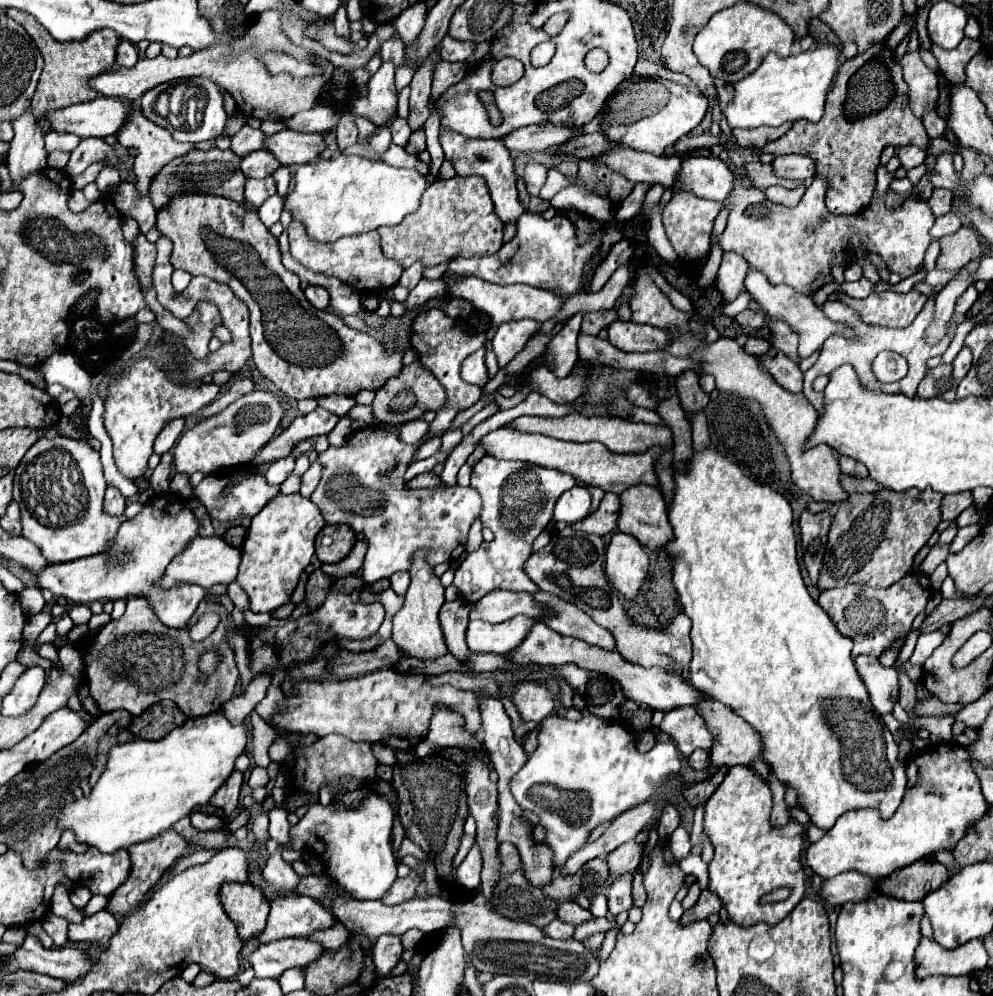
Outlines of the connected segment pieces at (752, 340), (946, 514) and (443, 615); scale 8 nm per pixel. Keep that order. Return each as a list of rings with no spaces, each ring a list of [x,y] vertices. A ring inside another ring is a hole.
[[[748,336],[747,342],[744,346],[744,350],[756,356],[761,356],[768,352],[770,344],[767,340],[756,336]]]
[[[967,492],[967,494],[947,494],[943,498],[943,504],[941,504],[941,518],[943,520],[955,520],[969,506],[973,506],[973,494],[971,492]]]
[[[457,598],[453,602],[445,602],[441,612],[439,612],[439,622],[441,622],[443,634],[445,634],[445,642],[447,642],[449,650],[461,662],[469,654],[469,648],[465,644],[465,632],[467,632],[467,624],[469,624],[469,610],[471,610],[471,604]]]

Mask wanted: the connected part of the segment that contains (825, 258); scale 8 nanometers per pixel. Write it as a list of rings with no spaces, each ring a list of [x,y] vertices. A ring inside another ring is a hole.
[[[815,176],[813,184],[805,190],[799,204],[789,208],[783,204],[769,202],[765,198],[765,192],[761,192],[757,188],[743,188],[737,182],[735,190],[731,192],[731,198],[725,202],[725,206],[731,212],[729,212],[727,228],[719,236],[721,248],[725,252],[735,250],[747,262],[751,262],[753,266],[759,266],[763,270],[763,274],[767,274],[767,280],[771,284],[787,284],[787,286],[795,288],[799,294],[807,294],[807,296],[813,292],[813,284],[819,278],[823,278],[825,282],[833,282],[831,268],[833,266],[849,266],[855,260],[857,248],[861,248],[865,254],[871,254],[871,252],[879,254],[891,270],[897,270],[901,274],[901,278],[911,276],[913,272],[917,272],[923,266],[923,254],[931,242],[929,228],[935,222],[935,216],[931,214],[931,208],[927,206],[925,200],[919,200],[915,196],[903,196],[903,194],[897,194],[891,188],[887,188],[883,194],[875,192],[871,204],[865,206],[863,210],[859,210],[857,214],[831,214],[825,206],[827,190],[829,190],[829,180],[823,176]],[[861,234],[865,234],[867,240],[863,240]]]

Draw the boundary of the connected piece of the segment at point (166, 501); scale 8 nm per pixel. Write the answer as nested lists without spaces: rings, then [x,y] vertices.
[[[165,494],[157,496],[155,500],[143,504],[135,518],[129,518],[119,526],[105,552],[63,564],[49,564],[47,570],[37,574],[37,582],[41,588],[47,588],[55,596],[63,596],[75,604],[91,604],[95,600],[127,600],[131,596],[145,598],[165,626],[181,630],[187,626],[205,594],[227,594],[225,585],[204,589],[195,584],[175,584],[171,588],[163,588],[159,584],[165,576],[167,564],[189,546],[189,542],[199,534],[199,526],[201,520],[195,516],[191,502],[175,500]]]

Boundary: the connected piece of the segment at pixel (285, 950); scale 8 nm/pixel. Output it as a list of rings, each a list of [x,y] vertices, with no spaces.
[[[283,938],[279,942],[269,942],[269,944],[261,944],[251,956],[249,962],[255,970],[257,978],[279,978],[287,968],[291,966],[307,966],[311,962],[315,962],[321,954],[325,952],[323,944],[311,938]]]

